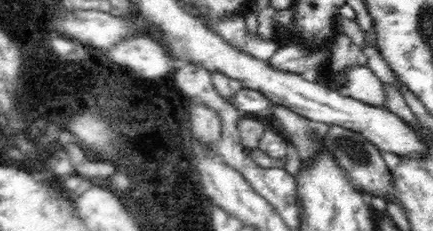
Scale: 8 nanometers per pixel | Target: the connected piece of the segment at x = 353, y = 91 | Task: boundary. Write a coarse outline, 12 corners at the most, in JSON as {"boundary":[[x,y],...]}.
{"boundary":[[367,65],[346,69],[341,96],[386,108],[383,83]]}

